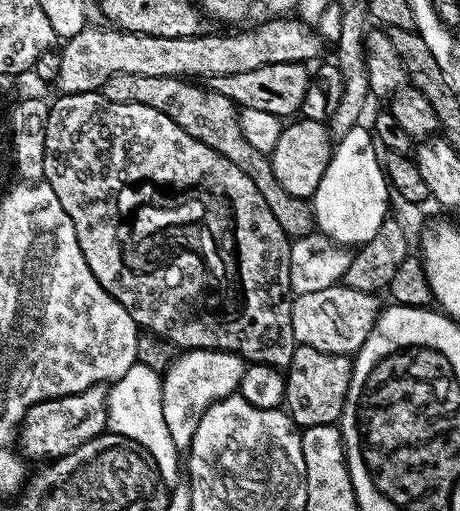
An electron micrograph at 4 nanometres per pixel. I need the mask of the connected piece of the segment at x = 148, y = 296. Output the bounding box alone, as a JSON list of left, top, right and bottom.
[43,91,298,369]

